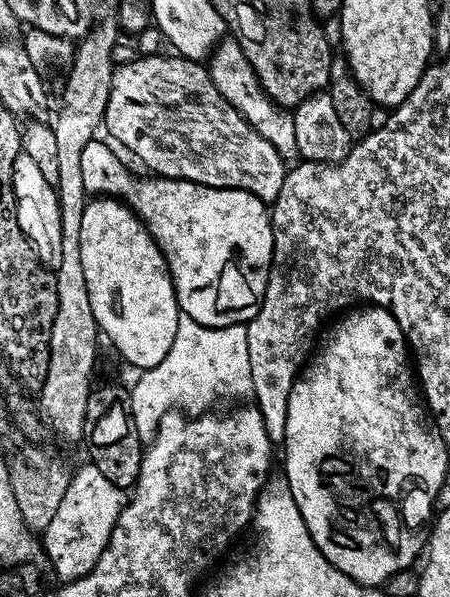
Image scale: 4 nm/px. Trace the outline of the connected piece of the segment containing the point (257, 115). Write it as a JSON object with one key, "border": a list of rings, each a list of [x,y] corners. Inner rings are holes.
{"border":[[[226,36],[226,39],[215,48],[214,55],[211,56],[210,62],[208,61],[208,69],[220,96],[224,96],[224,100],[228,100],[228,104],[236,108],[240,116],[248,120],[250,127],[260,132],[260,136],[264,136],[264,140],[274,145],[283,160],[294,160],[299,157],[292,113],[283,112],[264,92],[252,64],[248,64],[248,56],[244,56],[244,48],[240,48],[240,44],[233,36]]]}

